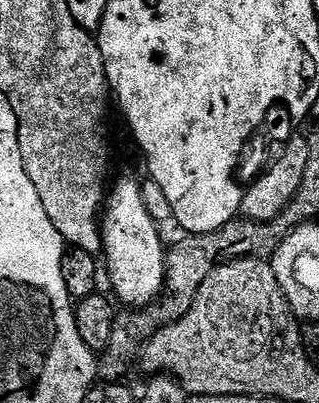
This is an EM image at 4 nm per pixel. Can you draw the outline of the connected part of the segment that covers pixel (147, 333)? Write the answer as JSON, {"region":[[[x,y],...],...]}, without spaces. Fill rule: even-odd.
{"region":[[[238,217],[232,223],[223,225],[223,229],[215,229],[215,233],[186,234],[182,243],[170,246],[165,257],[165,289],[161,298],[148,307],[130,310],[130,315],[118,314],[111,341],[99,359],[100,374],[109,381],[124,380],[124,375],[140,360],[146,341],[159,329],[179,321],[189,312],[191,305],[195,305],[199,285],[213,272],[214,267],[221,267],[233,259],[248,259],[262,254],[260,231],[263,231],[262,224]]]}

